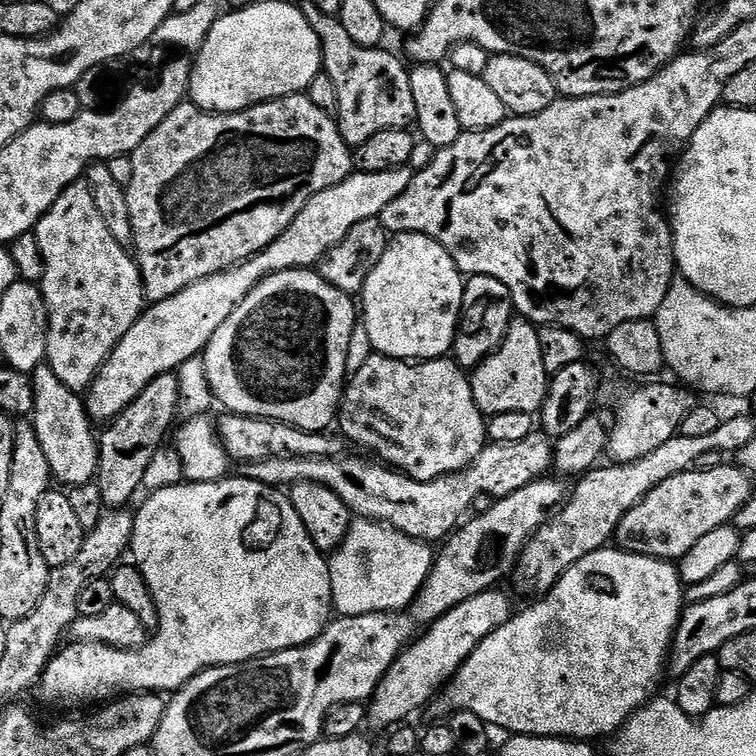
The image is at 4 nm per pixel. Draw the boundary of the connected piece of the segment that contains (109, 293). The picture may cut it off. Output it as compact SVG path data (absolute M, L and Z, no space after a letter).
M87 183L71 184L50 206L50 210L36 223L38 247L44 259L44 277L38 285L48 311L48 337L46 338L46 367L58 374L58 382L77 394L87 393L100 368L110 354L122 342L126 330L134 326L146 307L144 279L140 277L140 265L133 253L110 234L109 228L94 206L94 194Z

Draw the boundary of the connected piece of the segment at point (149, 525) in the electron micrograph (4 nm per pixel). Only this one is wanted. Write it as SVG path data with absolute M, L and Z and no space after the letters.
M239 474L229 475L223 480L211 480L201 484L185 482L175 484L151 493L149 500L135 513L136 521L132 531L130 552L133 552L134 563L146 578L150 590L154 594L156 609L160 612L160 626L155 629L156 636L149 639L140 648L111 648L108 644L86 644L72 642L61 647L53 656L52 661L44 668L38 681L40 696L52 708L84 708L87 704L99 705L101 702L111 702L125 694L175 694L186 682L190 682L199 672L207 668L217 668L223 664L241 664L247 660L257 660L269 652L281 652L287 648L297 648L310 643L324 632L324 628L333 619L334 605L332 603L332 575L328 569L325 553L314 546L310 534L306 534L306 526L302 526L302 518L288 501L287 495L281 489L271 488L262 482L254 482Z

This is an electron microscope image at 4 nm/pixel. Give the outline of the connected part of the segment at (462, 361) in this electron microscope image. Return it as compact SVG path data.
M469 276L464 286L460 325L456 327L456 341L452 343L451 355L455 363L465 370L477 368L485 358L499 348L506 338L514 319L512 292L498 278Z

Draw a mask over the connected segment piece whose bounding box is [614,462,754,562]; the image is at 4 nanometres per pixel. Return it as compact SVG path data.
M732 462L716 468L701 468L674 478L666 478L662 486L650 490L642 502L623 516L616 528L615 543L625 552L639 556L653 556L669 562L679 561L710 530L731 525L738 510L754 494L753 477Z

